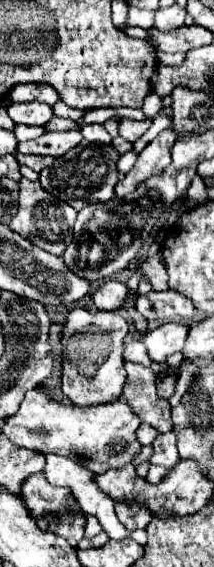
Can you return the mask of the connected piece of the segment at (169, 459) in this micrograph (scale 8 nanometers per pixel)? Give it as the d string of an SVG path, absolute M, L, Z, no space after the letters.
M174 433L156 435L152 449L154 449L154 453L150 457L150 463L154 463L154 465L162 465L166 469L172 469L180 461L178 451L176 451L176 435Z

